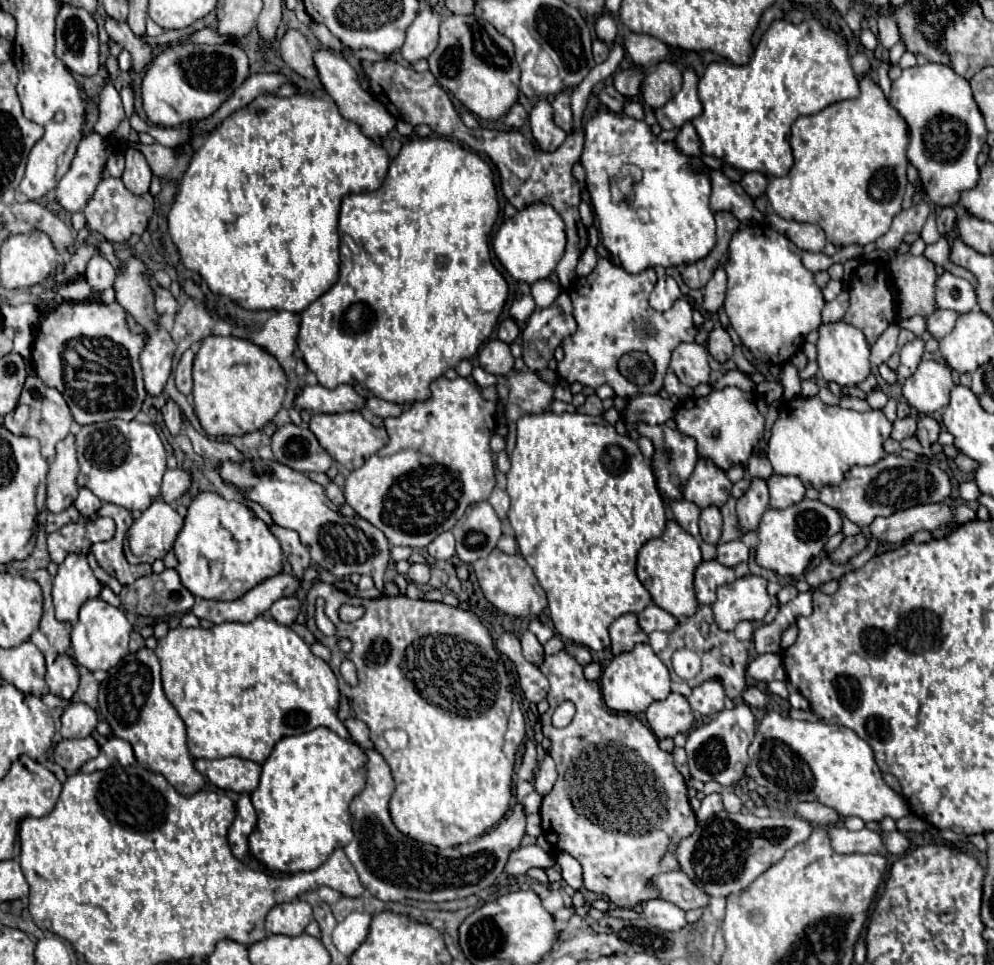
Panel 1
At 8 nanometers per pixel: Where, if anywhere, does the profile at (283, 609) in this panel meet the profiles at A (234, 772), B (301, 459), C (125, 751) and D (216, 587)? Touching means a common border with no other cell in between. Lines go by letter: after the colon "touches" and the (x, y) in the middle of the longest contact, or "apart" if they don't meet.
A: apart
B: apart
C: apart
D: apart

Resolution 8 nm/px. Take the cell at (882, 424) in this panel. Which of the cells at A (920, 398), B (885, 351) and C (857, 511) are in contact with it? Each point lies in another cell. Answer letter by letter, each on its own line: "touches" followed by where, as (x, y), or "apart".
A: apart
B: apart
C: touches (849, 469)

